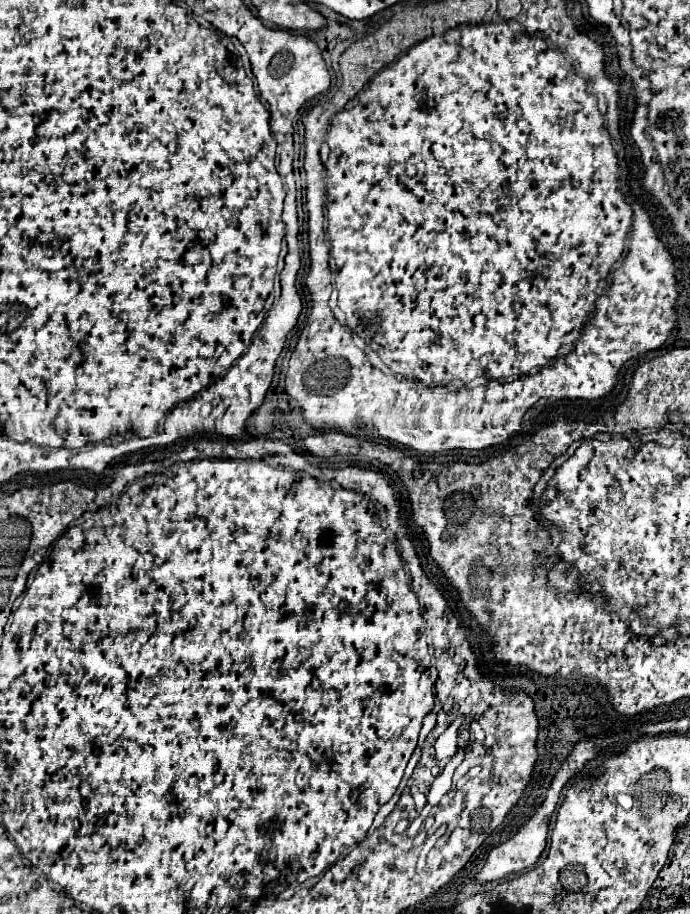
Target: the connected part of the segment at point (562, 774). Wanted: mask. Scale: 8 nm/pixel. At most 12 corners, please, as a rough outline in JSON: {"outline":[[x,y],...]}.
{"outline":[[561,765],[539,810],[511,840],[493,848],[479,882],[535,866],[565,782]]}

